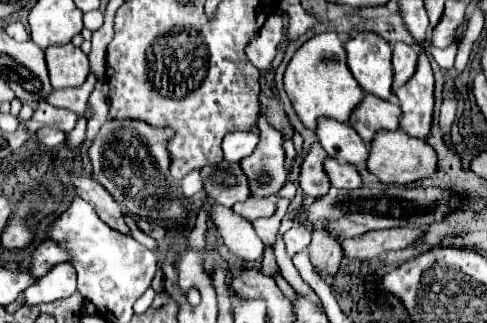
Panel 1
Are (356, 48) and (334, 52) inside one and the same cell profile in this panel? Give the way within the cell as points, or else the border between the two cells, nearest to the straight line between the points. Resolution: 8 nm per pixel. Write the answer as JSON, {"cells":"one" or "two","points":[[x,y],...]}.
{"cells":"two","points":[[344,44],[348,68],[357,80],[357,83],[359,83],[360,88],[366,94]]}

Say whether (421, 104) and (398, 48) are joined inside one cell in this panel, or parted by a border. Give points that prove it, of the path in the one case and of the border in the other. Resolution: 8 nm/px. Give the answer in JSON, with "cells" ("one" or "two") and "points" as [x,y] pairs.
{"cells":"two","points":[[396,90],[399,87],[406,85],[407,81],[410,81],[411,77],[413,77],[413,75],[415,74],[421,50]]}

